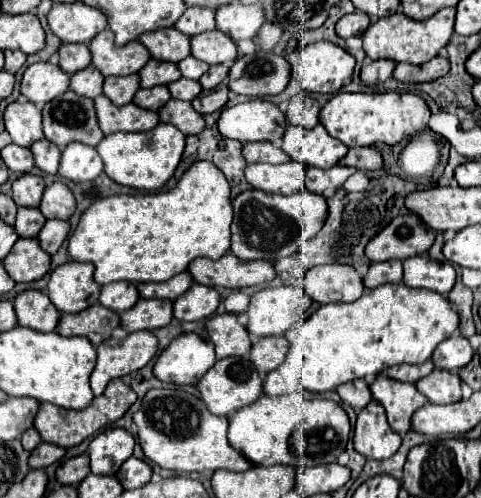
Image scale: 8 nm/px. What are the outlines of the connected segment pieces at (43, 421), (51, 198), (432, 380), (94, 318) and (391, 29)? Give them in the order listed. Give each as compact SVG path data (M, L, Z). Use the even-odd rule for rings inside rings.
M114 378L106 386L104 394L98 396L98 398L94 398L92 404L88 408L84 408L84 410L66 410L66 408L58 408L58 406L54 406L50 402L42 402L40 410L36 414L36 420L34 420L34 428L40 432L40 436L42 436L44 442L50 442L50 444L56 444L56 446L62 446L62 448L78 446L88 436L92 436L96 430L100 430L106 424L116 422L118 418L122 418L124 412L134 402L136 402L136 392L130 386L126 386L120 378Z
M54 182L44 190L42 202L40 202L40 212L46 218L56 218L56 220L68 220L76 210L76 200L70 188L62 182Z
M434 370L416 382L416 388L434 404L452 404L462 398L460 378L448 370Z
M94 304L76 314L62 314L58 322L58 332L62 336L86 336L94 346L108 340L112 330L120 324L116 312Z
M444 8L436 12L432 18L416 22L404 14L392 14L386 18L378 18L374 24L368 26L364 32L364 52L372 60L390 58L396 62L408 62L408 64L426 64L434 56L438 56L438 50L444 48L454 32L454 8Z

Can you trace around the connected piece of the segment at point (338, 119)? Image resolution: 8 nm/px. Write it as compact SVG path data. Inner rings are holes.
M338 92L320 112L320 124L328 130L332 138L338 138L348 148L352 146L374 146L376 142L398 144L404 138L410 138L422 132L428 126L430 108L424 98L416 94L398 94L398 92L380 92L380 94L364 94L364 92Z

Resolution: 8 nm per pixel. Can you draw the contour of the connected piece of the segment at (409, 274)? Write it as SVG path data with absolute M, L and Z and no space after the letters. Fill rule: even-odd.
M428 254L404 260L404 284L410 288L428 288L448 294L454 286L456 272L452 264L432 260Z

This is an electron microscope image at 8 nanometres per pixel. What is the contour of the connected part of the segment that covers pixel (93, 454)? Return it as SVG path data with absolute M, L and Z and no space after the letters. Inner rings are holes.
M108 428L98 434L90 446L90 468L94 474L116 474L118 468L132 456L134 436L124 428Z

